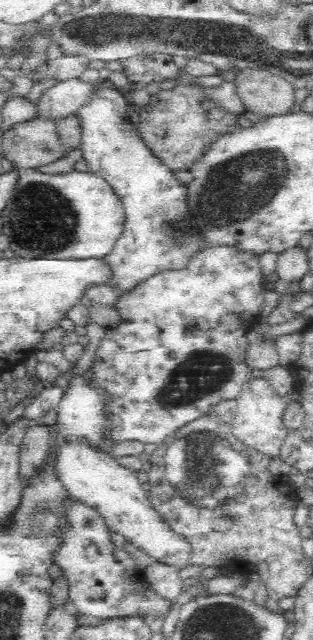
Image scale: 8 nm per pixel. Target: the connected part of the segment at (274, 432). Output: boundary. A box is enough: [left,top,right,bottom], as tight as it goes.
[229,376,288,456]

